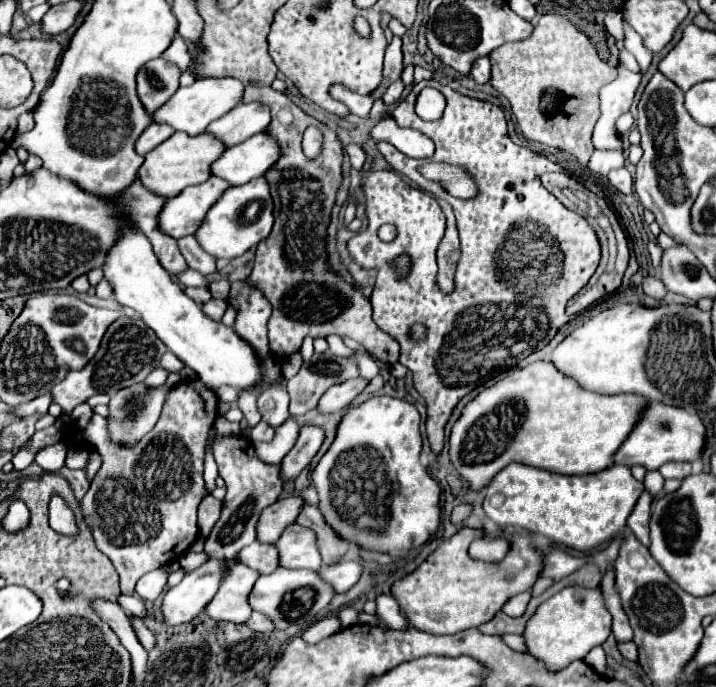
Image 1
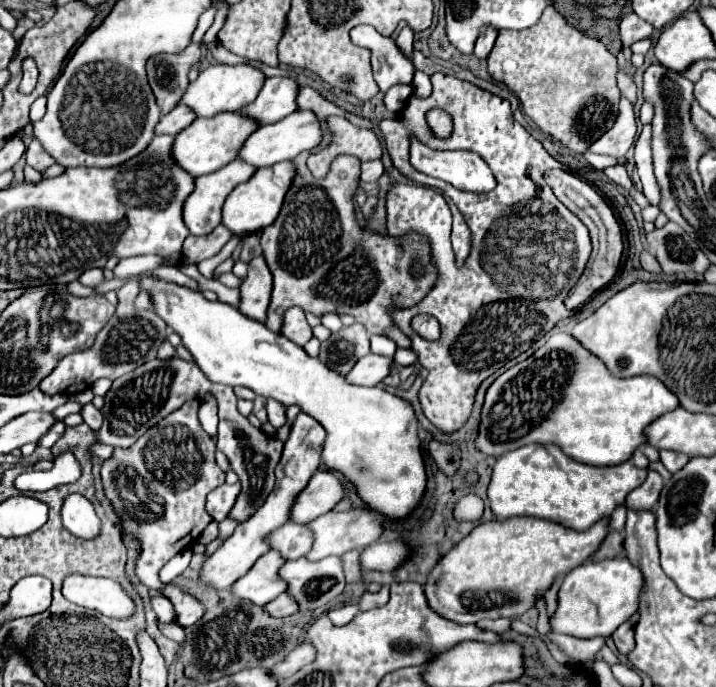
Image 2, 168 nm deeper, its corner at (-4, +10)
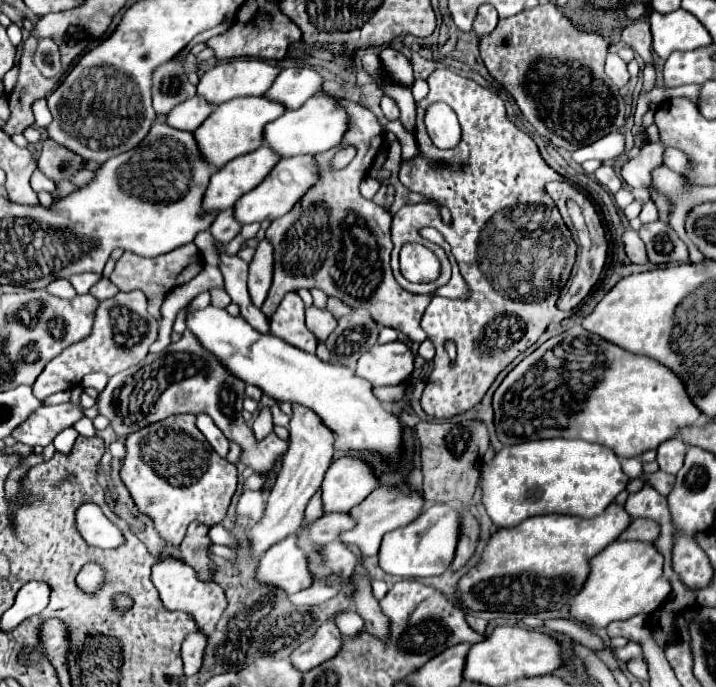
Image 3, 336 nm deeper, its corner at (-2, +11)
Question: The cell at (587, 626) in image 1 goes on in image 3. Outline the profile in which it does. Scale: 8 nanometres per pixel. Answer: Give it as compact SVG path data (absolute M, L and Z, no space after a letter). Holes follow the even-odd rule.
M613 542L589 560L589 576L569 604L569 618L591 628L605 628L609 622L649 614L663 604L669 582L663 576L663 556L647 542Z

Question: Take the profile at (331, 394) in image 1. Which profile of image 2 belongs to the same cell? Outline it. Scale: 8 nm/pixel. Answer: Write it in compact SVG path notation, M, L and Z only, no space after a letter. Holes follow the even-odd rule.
M369 353L355 363L351 373L347 373L347 381L353 385L373 387L379 385L391 373L391 367L393 367L393 357Z

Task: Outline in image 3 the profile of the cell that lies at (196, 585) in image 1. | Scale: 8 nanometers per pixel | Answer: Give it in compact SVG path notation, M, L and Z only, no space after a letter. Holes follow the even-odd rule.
M299 404L293 406L293 416L289 422L289 450L283 456L281 470L277 474L277 480L267 496L265 514L259 522L247 526L247 548L251 560L257 560L263 556L273 544L279 540L291 536L297 532L299 524L303 522L303 514L307 508L307 500L319 490L319 484L323 480L323 474L327 472L331 460L333 460L333 432L321 424L321 420L311 412L309 408L303 408Z

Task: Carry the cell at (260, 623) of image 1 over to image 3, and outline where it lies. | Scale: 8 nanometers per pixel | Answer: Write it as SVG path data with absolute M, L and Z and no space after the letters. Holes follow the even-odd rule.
M313 584L301 592L289 594L287 600L295 606L319 606L323 602L327 602L329 598L333 598L337 594L337 588L329 588L325 584Z

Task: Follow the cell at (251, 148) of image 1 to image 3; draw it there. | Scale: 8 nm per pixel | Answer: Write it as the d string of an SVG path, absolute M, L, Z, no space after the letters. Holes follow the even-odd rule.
M309 98L297 110L285 110L285 114L273 122L269 122L263 130L263 142L281 158L301 156L301 154L317 154L329 148L339 146L343 134L347 130L347 114L333 100L327 98Z

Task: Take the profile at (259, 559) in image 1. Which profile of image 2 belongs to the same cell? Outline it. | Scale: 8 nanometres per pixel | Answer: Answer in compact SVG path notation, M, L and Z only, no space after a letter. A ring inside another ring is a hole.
M285 523L277 531L269 535L269 543L273 549L277 549L285 559L297 559L301 555L307 555L307 551L313 545L313 533L305 529L305 525L297 523Z

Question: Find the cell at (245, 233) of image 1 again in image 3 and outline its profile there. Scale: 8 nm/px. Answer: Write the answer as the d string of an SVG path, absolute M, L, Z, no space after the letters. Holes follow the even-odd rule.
M293 156L293 158L281 158L273 170L267 174L267 178L253 190L245 192L233 206L235 220L239 224L253 224L253 222L263 222L263 220L275 220L291 210L291 204L311 188L317 180L317 168L313 162L313 156Z

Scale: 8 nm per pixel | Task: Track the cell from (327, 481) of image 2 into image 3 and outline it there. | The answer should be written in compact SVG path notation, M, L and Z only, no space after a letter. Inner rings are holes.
M343 456L331 462L321 484L323 514L347 512L367 494L377 488L377 478L373 470L357 456Z

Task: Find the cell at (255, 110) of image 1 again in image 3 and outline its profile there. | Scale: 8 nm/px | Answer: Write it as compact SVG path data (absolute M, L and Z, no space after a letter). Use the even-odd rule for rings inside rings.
M309 66L287 68L281 70L275 78L273 86L265 92L265 98L271 102L279 102L287 110L303 106L317 90L321 88L321 76Z

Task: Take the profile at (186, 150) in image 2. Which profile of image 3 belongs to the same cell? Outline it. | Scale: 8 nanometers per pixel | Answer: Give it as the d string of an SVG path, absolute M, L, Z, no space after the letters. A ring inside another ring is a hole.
M245 96L245 98L235 98L229 102L223 102L213 108L211 116L193 132L199 154L203 162L211 166L225 166L229 160L249 154L255 148L263 144L263 128L267 122L273 122L285 112L281 104L269 102L263 96Z

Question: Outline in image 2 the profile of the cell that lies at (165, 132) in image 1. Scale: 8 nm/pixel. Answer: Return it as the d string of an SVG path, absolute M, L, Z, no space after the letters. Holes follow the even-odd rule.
M177 105L171 113L167 113L167 115L161 117L161 121L155 127L155 133L177 135L183 129L187 129L195 119L197 119L197 115L187 105Z

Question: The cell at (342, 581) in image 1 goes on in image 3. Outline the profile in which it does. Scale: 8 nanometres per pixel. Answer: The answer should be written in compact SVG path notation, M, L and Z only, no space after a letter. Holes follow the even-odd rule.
M435 504L411 524L397 528L383 538L379 548L379 566L387 574L401 578L425 578L443 574L455 554L459 536L457 528L459 528L459 512L449 508L447 504Z

